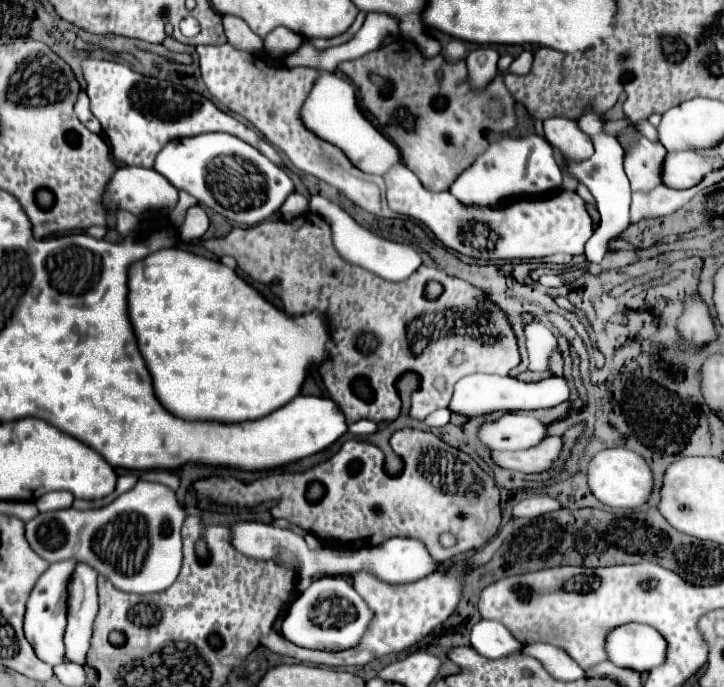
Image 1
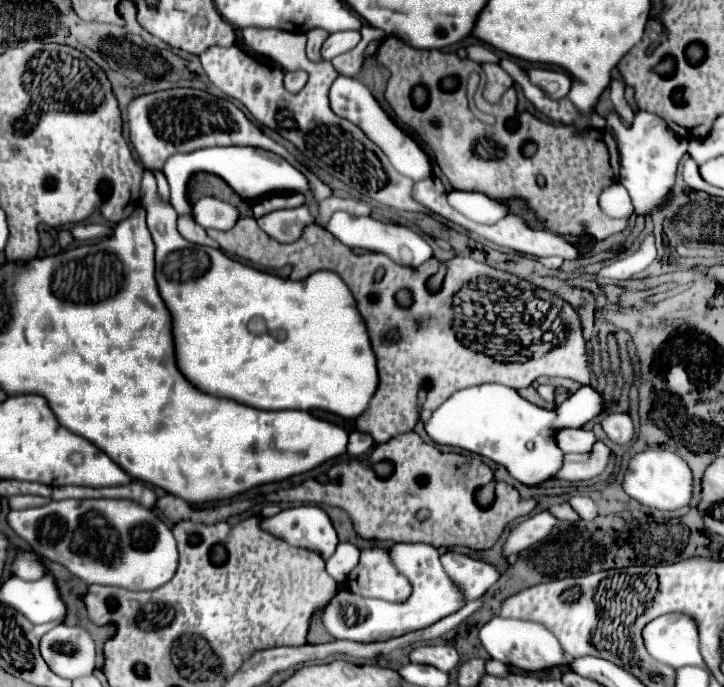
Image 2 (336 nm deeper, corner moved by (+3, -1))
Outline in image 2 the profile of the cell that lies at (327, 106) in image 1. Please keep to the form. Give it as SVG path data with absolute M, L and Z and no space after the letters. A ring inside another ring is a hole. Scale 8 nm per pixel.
M338 76L330 88L330 108L340 116L350 120L352 124L358 124L358 128L388 156L390 164L402 174L408 176L412 180L422 180L426 176L432 174L432 166L430 160L426 156L424 150L420 150L420 146L408 136L404 134L390 118L388 114L380 108L380 104L376 102L376 98L370 94L370 90L358 82L356 78L348 78L348 76Z

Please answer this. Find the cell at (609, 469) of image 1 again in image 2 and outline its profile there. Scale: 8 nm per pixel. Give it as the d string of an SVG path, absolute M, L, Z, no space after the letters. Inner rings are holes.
M644 450L630 458L622 478L622 488L632 500L648 508L678 510L688 506L692 498L692 472L680 456L668 450Z

